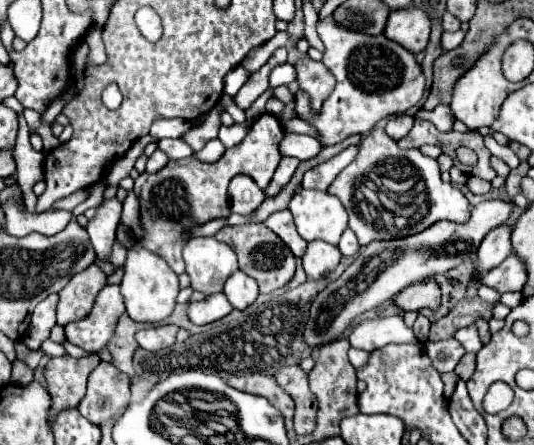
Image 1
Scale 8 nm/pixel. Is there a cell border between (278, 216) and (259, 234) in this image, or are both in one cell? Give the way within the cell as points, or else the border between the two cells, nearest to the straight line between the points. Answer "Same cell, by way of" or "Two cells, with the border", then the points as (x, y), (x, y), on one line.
Two cells, with the border (265, 222), (265, 225), (283, 240), (283, 243), (287, 245), (290, 252), (293, 252), (296, 258)

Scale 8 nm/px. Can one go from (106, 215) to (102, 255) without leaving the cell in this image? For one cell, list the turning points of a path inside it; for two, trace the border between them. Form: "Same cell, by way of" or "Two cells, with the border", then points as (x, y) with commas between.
Same cell, by way of (101, 235)

